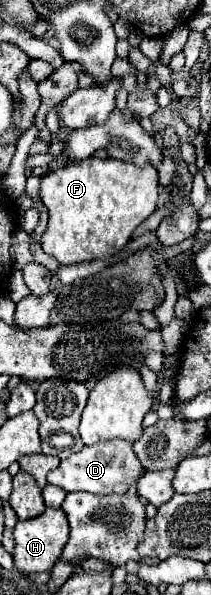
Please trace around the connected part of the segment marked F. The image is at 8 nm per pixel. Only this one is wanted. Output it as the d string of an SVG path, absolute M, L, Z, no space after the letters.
M87 158L77 164L51 170L41 178L39 194L49 210L47 230L41 240L43 252L59 264L107 260L121 252L135 228L157 208L159 176L153 166L135 166L121 160Z

